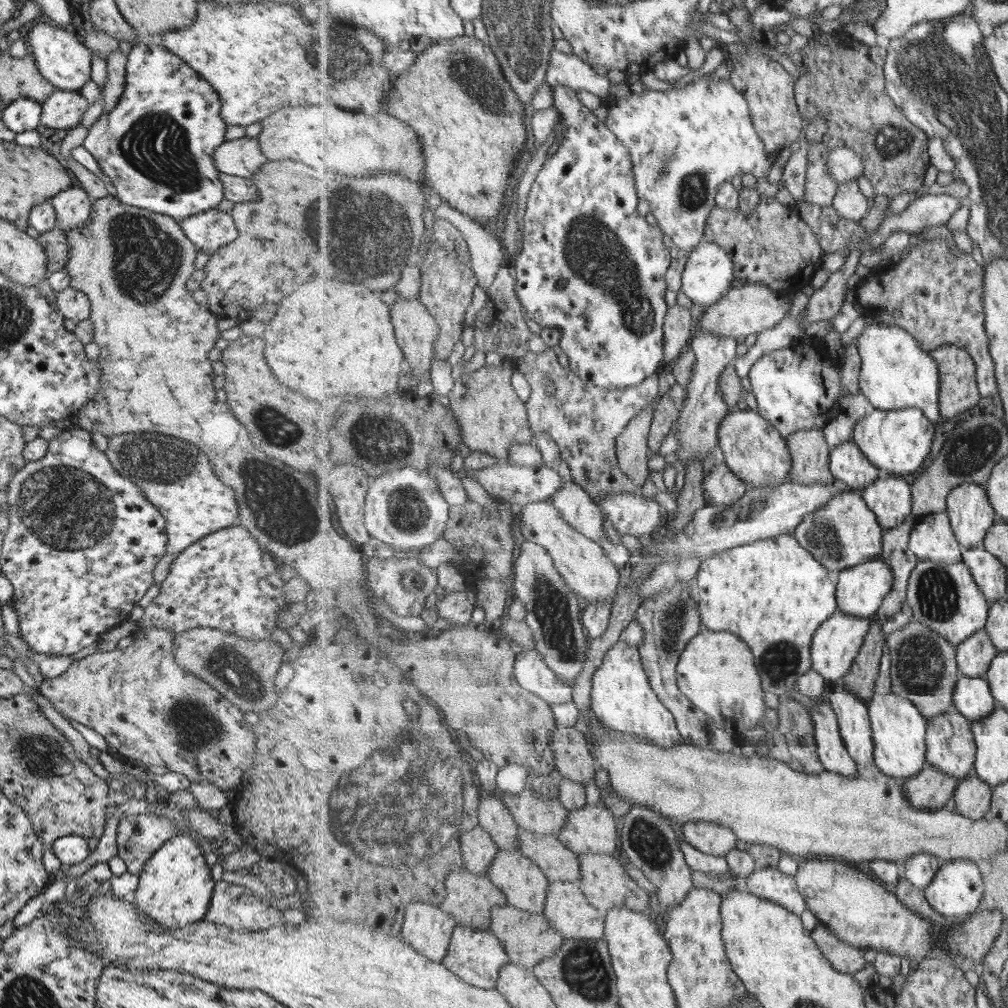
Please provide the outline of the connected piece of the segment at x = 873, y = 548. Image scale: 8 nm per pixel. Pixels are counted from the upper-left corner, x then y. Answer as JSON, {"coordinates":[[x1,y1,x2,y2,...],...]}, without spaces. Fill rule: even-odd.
{"coordinates":[[843,489,827,504,815,512,807,513,803,522,793,532,798,541,810,550,820,563,834,575,838,575,843,570,881,557,885,531,863,495,856,490]]}

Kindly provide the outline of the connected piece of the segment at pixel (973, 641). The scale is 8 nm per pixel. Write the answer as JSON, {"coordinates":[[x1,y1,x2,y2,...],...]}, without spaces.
{"coordinates":[[983,628,957,647,958,669,961,675,987,679,988,670,999,653,991,635]]}

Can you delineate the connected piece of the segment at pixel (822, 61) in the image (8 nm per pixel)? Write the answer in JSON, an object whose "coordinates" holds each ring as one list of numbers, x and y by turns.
{"coordinates":[[841,31,817,36,801,54,807,72,796,81,795,92,802,117,812,120,824,116,828,124,825,143,833,149,849,147,859,153,864,162,863,175,870,179,875,195,885,195,892,199,898,194,919,190,927,168,932,165,930,137,910,121,907,113,892,100,886,89,885,64,888,49,868,45]]}

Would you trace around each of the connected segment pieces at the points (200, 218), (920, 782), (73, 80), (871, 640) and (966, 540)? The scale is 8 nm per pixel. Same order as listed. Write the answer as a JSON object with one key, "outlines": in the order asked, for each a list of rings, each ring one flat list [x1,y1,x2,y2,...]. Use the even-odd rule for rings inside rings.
{"outlines":[[[216,208,180,219,179,226,196,250,208,255,229,244,238,235,231,214]],[[927,763,917,774,902,783,905,797,916,809,939,810,955,797,961,780]],[[37,23,27,32,27,44,31,48,37,72,56,89,79,92,90,79,91,51,75,39,72,31,47,23]],[[878,618,871,619,870,631,859,656,855,658,849,674,842,678,846,690,851,694,857,694,867,704,876,695,876,680,880,675,880,665,886,646,887,636,884,635]],[[970,483,958,486,948,496,946,512,963,551,982,546,995,522,996,510,986,486]]]}

